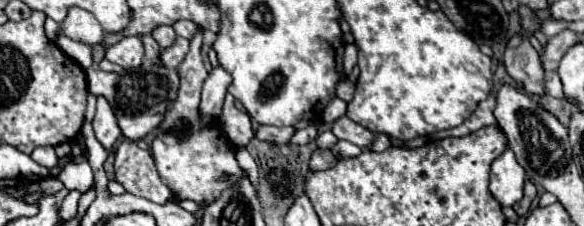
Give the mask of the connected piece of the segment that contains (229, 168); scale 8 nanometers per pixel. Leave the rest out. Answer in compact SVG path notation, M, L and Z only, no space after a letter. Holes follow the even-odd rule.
M200 28L194 38L190 40L190 50L184 58L184 62L178 66L178 74L180 74L180 90L178 90L178 98L172 102L172 106L168 108L164 122L158 126L160 134L156 134L154 142L152 142L152 154L156 160L156 168L160 172L160 178L166 182L166 186L172 190L172 194L176 194L178 198L188 198L194 202L210 202L212 198L220 196L220 190L224 190L224 186L228 186L228 182L232 182L232 178L240 178L242 170L234 158L234 148L228 146L228 138L222 136L222 132L216 126L200 126L200 114L198 114L198 104L200 104L200 90L202 90L202 82L206 80L208 72L202 64L202 32L204 28ZM222 174L230 174L228 182L218 182L218 178Z

